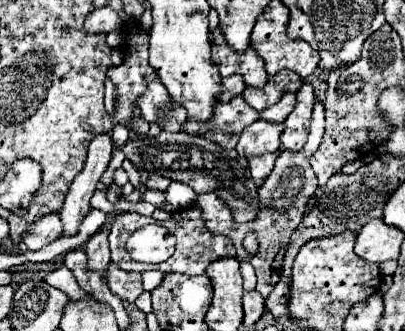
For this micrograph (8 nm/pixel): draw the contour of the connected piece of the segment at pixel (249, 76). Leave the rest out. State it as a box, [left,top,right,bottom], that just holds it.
[212,26,268,86]

